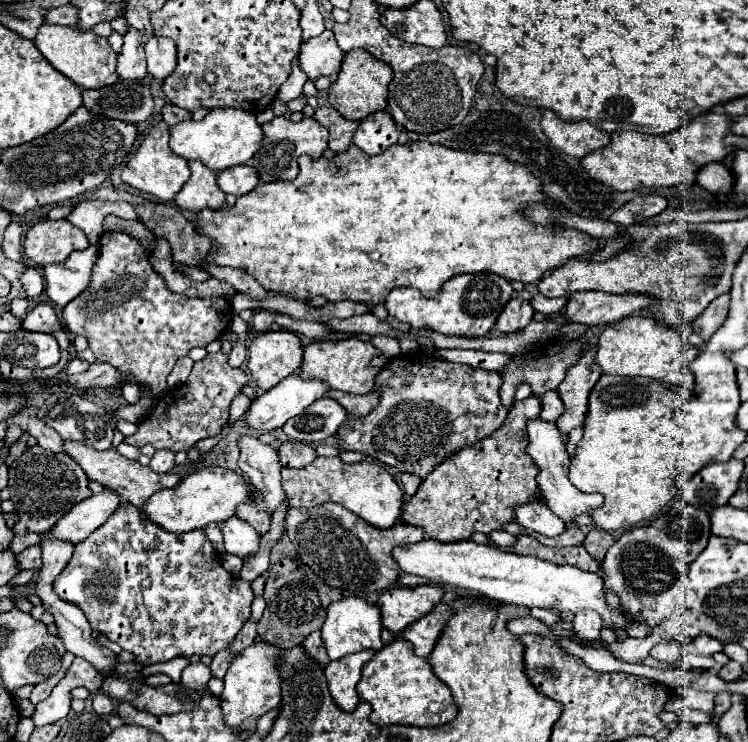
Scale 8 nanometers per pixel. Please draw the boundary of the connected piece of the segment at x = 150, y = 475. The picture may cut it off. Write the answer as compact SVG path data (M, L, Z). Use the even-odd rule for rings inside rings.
M64 442L64 450L80 464L80 468L86 472L86 476L90 480L96 480L102 486L116 490L118 494L124 496L122 498L124 502L132 502L134 506L144 506L148 502L148 498L152 498L152 494L160 492L162 488L174 488L176 482L182 480L182 476L178 476L174 472L158 474L150 466L142 466L138 460L128 460L128 458L120 456L116 452L116 448L100 452L100 450L94 450L92 446L86 446L82 442Z

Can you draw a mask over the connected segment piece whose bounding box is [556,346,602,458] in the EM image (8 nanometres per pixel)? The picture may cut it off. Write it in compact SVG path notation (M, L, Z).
M594 346L586 348L580 362L566 372L566 378L558 386L558 394L560 394L566 410L558 418L556 426L562 434L568 436L570 458L574 458L578 440L582 438L582 432L584 432L584 418L586 418L590 390L602 376L602 370L600 370L600 366L596 366L594 356L596 356L596 348Z

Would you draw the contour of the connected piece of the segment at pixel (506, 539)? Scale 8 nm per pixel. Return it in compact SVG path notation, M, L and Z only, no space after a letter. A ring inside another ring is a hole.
M494 530L494 532L490 532L488 536L490 536L492 544L498 546L498 548L510 548L512 542L516 542L516 536L512 536L512 534L504 532L504 530Z

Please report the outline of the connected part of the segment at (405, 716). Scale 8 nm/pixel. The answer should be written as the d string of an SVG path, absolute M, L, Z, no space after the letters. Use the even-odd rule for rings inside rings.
M396 638L376 652L376 656L362 668L362 678L356 686L360 698L370 702L370 720L378 726L412 724L412 726L440 726L458 716L458 706L450 688L436 678L426 658L414 654L408 640Z

